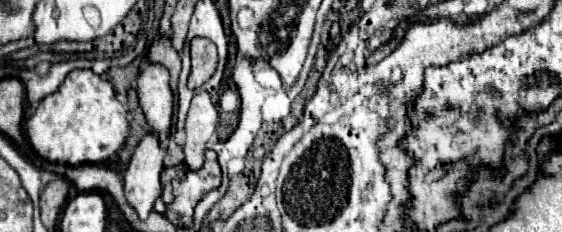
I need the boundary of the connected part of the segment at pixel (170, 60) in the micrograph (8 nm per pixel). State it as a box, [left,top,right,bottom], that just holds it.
[148,37,180,89]

